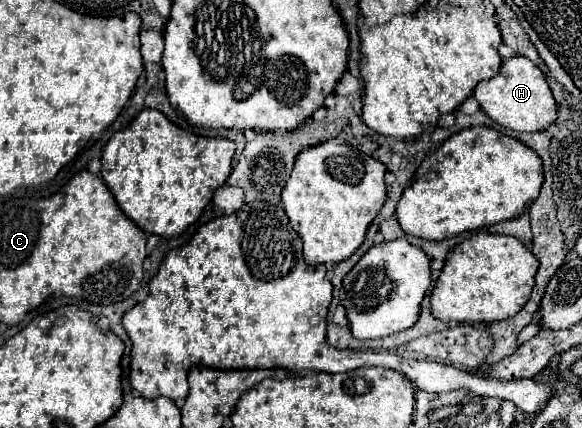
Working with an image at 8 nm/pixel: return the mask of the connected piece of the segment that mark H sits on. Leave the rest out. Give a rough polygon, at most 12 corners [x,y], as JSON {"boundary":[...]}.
{"boundary":[[502,58],[472,96],[494,122],[538,132],[556,120],[542,70]]}

